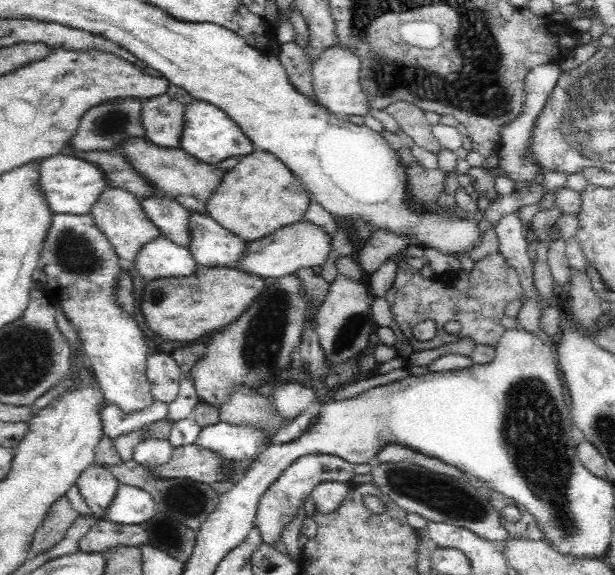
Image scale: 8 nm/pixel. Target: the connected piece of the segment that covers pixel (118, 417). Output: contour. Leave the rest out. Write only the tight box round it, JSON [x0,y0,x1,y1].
[97,397,167,439]

